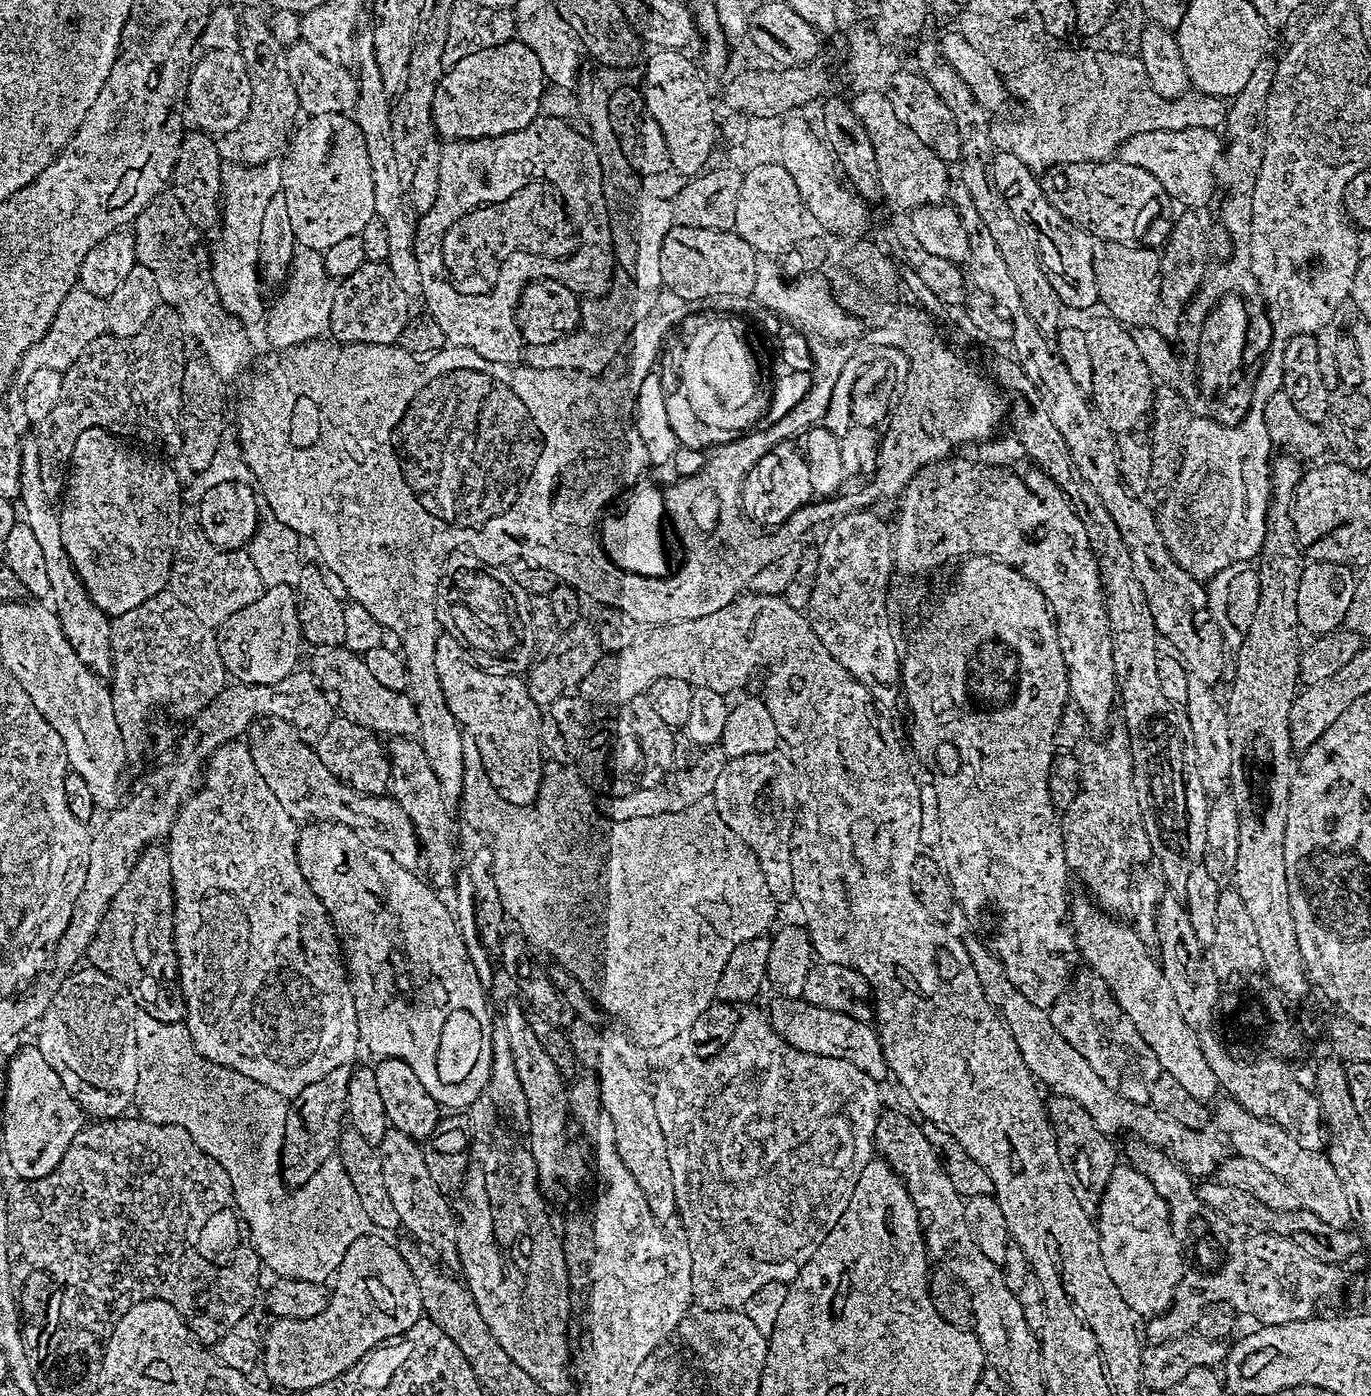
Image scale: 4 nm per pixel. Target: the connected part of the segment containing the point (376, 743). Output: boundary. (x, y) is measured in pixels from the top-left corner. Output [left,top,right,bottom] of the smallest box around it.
[314,714,391,796]

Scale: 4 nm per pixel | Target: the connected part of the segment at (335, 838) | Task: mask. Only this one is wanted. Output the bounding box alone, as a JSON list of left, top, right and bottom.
[296,820,494,1108]

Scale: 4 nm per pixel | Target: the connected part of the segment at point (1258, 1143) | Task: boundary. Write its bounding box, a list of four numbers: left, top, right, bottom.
[1214,1098,1352,1228]

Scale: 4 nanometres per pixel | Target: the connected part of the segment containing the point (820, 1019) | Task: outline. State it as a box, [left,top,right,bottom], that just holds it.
[767,999,889,1082]

